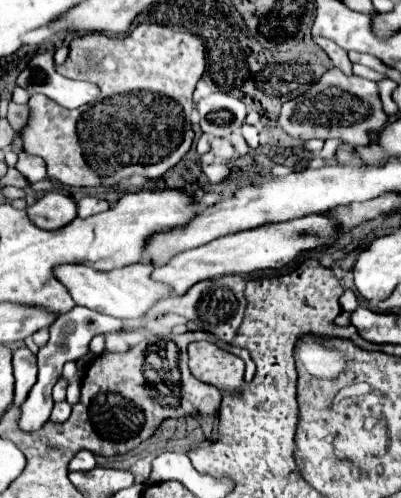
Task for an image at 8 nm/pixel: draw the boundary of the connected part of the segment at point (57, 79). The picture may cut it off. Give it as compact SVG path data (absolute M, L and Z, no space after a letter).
M38 54L20 72L16 84L30 94L44 94L64 108L80 108L98 100L100 88L92 82L68 80L56 72L52 54Z

